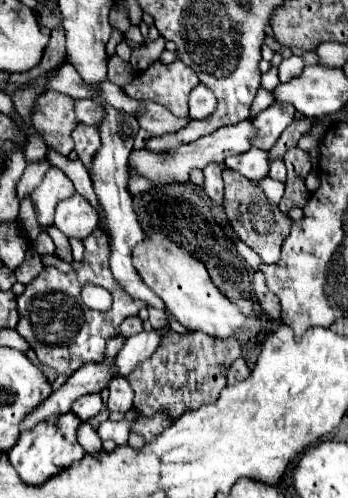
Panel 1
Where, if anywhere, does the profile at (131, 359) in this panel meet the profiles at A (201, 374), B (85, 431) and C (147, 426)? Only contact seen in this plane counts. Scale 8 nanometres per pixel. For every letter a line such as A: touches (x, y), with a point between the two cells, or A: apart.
A: touches (145, 359)
B: apart
C: apart

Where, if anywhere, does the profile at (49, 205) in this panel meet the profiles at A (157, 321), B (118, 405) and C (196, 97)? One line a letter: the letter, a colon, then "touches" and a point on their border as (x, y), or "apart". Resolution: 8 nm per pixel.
A: apart
B: apart
C: apart

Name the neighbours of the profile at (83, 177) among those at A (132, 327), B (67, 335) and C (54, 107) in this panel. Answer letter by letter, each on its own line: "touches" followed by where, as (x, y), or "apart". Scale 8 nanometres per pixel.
A: apart
B: touches (103, 230)
C: touches (56, 153)

